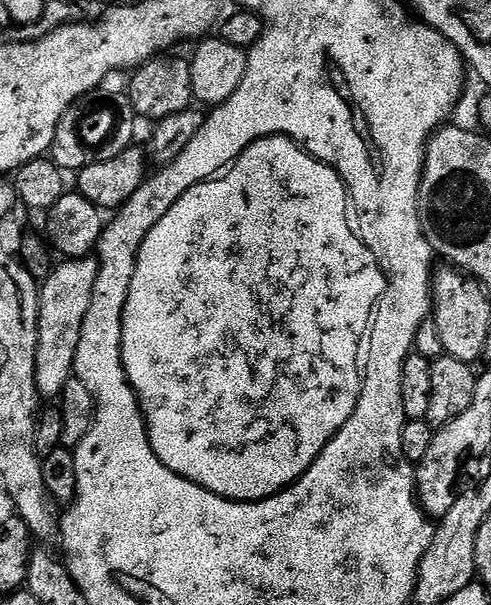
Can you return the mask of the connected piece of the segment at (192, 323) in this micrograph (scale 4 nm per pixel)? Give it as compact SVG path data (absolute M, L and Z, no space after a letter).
M271 135L267 139L258 139L238 159L233 160L228 170L220 177L211 178L207 183L195 185L190 191L183 193L183 197L179 197L179 201L175 201L175 205L171 205L171 209L167 209L165 216L153 226L151 233L147 233L147 237L139 249L135 273L131 277L131 289L127 293L127 305L121 318L123 321L123 341L121 342L123 365L141 406L141 412L145 418L145 433L149 437L149 444L155 457L159 457L159 461L163 465L167 465L167 469L171 469L179 477L183 477L219 497L238 503L256 503L259 499L269 499L272 495L278 495L280 491L284 491L296 479L301 479L303 473L307 473L307 469L311 469L313 462L323 453L326 445L337 436L337 431L343 429L343 425L347 425L351 413L355 413L355 405L361 396L361 380L363 378L363 371L359 366L363 359L363 340L366 338L370 323L373 322L373 313L377 309L377 302L385 292L385 284L385 274L377 264L377 258L371 253L371 249L367 249L365 242L358 237L354 224L351 222L351 204L349 193L345 189L345 182L337 176L335 169L331 169L325 163L320 163L314 155L307 154L303 148L297 146L293 140L285 138L284 135Z

